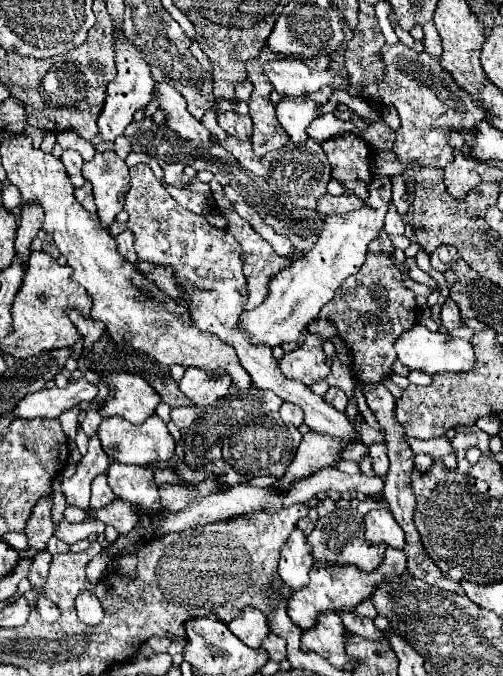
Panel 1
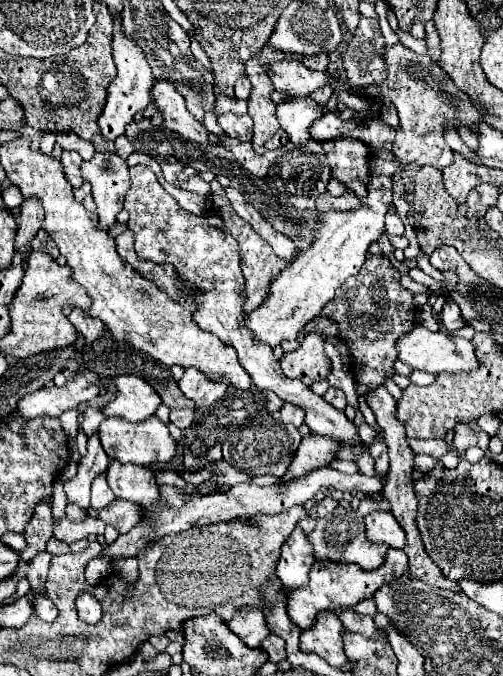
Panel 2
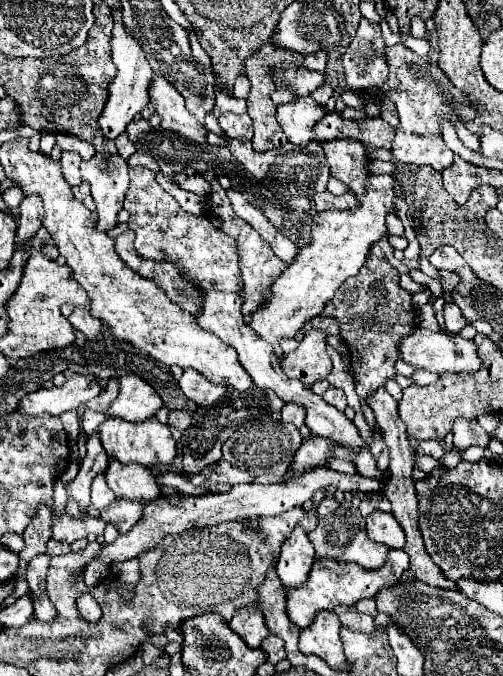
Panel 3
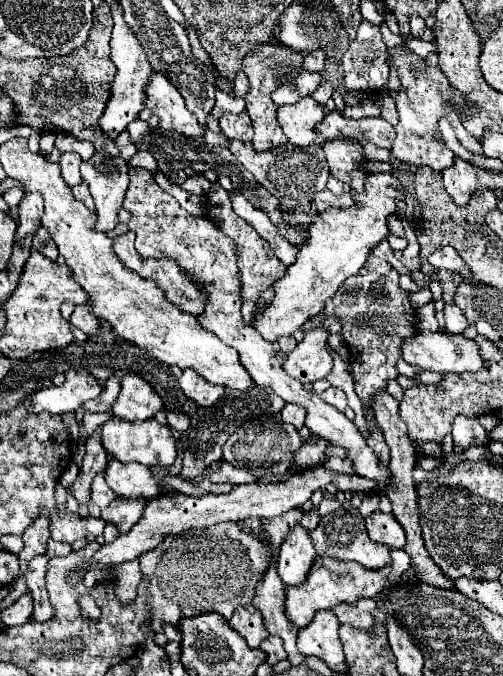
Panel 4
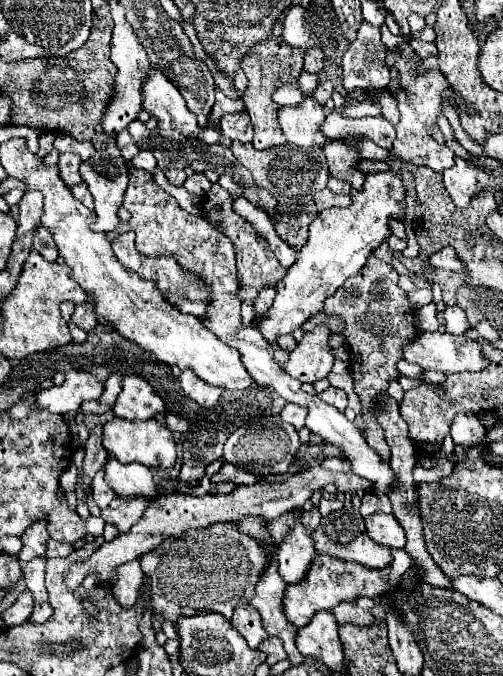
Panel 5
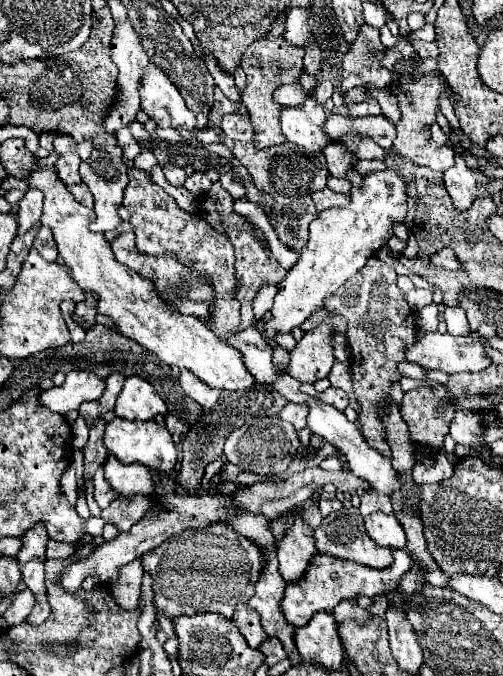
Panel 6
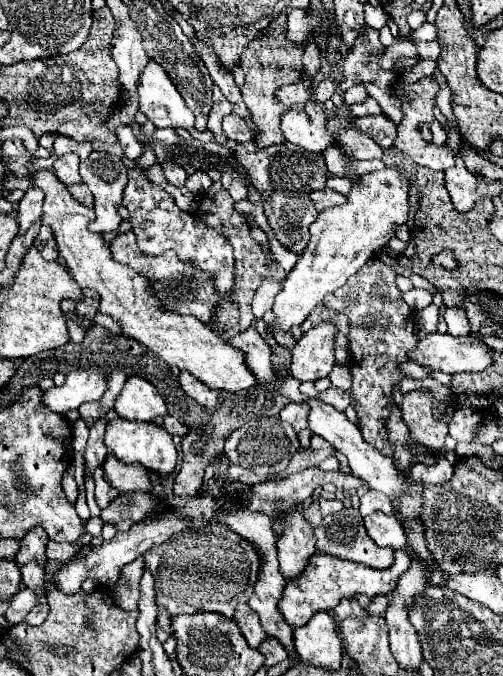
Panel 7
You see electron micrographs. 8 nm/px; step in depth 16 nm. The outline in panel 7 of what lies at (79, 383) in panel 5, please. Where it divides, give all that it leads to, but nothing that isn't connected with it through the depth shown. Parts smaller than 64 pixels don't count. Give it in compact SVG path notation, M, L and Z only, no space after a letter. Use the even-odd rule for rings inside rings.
M74 370L66 376L64 386L50 388L44 394L44 404L54 412L68 412L84 402L96 402L108 388L108 376L96 370Z

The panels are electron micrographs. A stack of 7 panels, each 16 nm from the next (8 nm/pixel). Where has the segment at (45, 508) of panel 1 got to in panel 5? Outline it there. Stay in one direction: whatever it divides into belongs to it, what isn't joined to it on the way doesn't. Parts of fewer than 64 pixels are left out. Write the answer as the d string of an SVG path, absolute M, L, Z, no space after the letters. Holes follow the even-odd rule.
M38 520L34 526L30 526L24 534L22 534L22 550L18 552L18 560L20 562L28 562L36 556L44 556L46 554L46 542L48 542L48 530L46 530L46 522Z

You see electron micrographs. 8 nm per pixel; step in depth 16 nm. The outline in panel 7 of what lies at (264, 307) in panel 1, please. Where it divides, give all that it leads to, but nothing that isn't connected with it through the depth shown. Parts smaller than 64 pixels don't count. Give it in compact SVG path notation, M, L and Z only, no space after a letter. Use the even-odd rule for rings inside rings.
M386 166L384 170L360 176L346 194L346 204L326 208L318 214L316 222L310 226L310 244L302 252L294 270L286 276L282 292L276 296L272 308L278 316L276 326L290 330L294 324L302 324L306 316L322 304L326 294L344 286L352 274L356 274L388 244L390 238L396 236L396 228L408 220L408 190L410 180L398 168Z

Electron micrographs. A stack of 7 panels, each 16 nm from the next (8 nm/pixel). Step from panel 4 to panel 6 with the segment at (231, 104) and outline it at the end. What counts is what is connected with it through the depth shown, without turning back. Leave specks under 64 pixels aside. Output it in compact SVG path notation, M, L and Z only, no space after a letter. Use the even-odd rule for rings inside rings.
M214 86L214 106L212 106L212 110L210 110L208 128L218 134L218 142L224 142L224 134L222 134L222 128L220 128L220 120L222 120L222 116L230 114L236 106L238 106L238 104L230 102L230 100L222 94L222 90Z

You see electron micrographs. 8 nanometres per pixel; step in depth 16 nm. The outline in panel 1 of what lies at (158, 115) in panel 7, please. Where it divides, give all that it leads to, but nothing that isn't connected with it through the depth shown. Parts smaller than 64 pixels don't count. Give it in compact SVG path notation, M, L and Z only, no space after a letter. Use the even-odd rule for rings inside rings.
M156 82L154 86L154 98L158 100L158 108L164 112L166 126L174 132L178 132L182 138L192 140L204 148L210 148L210 132L198 122L186 108L186 100L180 92L174 90L168 82Z

